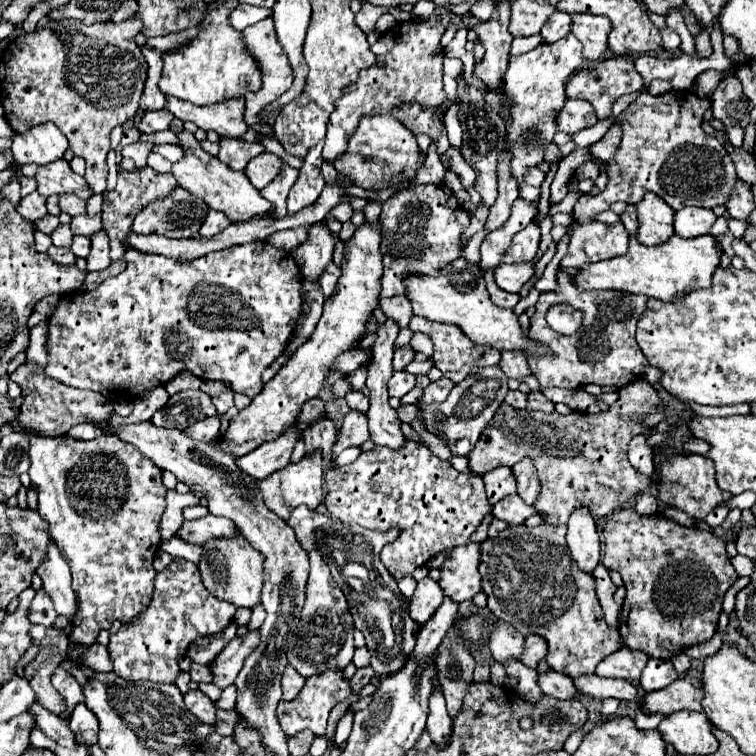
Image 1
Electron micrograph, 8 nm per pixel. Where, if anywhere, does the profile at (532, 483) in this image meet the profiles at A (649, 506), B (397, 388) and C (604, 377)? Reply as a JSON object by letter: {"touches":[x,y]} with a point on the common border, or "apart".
{"A":"apart","B":"apart","C":"apart"}

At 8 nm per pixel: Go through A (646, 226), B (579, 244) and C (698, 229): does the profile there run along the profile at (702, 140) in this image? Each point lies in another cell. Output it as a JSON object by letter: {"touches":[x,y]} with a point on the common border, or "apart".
{"A":{"touches":[659,197]},"B":{"touches":[584,223]},"C":{"touches":[694,205]}}

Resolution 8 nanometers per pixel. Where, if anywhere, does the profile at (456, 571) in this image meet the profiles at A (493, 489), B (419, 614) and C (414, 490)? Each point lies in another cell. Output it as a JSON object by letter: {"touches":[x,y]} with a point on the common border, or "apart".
{"A":"apart","B":{"touches":[441,588]},"C":{"touches":[457,545]}}

